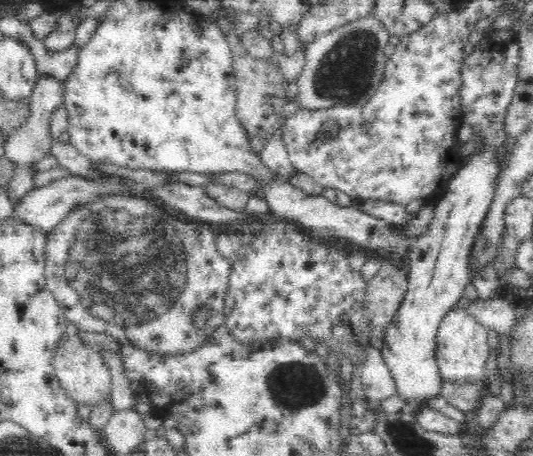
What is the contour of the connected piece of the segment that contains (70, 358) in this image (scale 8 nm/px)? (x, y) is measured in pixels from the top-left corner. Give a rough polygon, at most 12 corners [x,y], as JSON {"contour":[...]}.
{"contour":[[66,339],[53,356],[61,388],[78,404],[111,397],[101,352]]}

